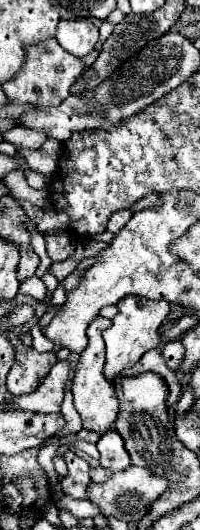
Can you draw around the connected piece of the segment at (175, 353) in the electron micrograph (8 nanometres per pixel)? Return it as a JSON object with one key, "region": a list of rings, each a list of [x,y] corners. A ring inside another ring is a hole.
{"region":[[[171,340],[163,346],[163,358],[171,366],[171,370],[179,370],[179,364],[183,362],[183,344],[179,340]]]}

